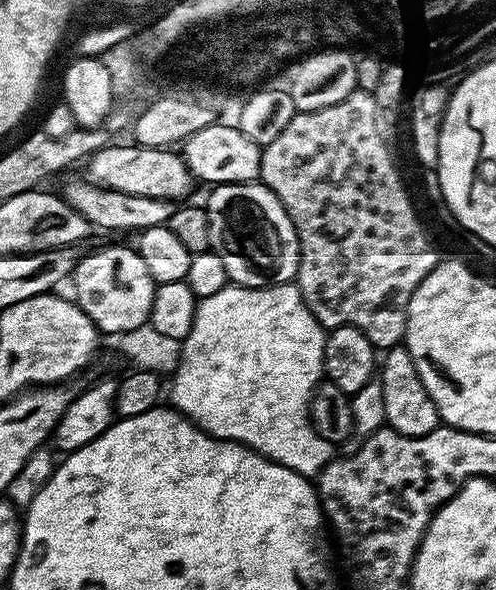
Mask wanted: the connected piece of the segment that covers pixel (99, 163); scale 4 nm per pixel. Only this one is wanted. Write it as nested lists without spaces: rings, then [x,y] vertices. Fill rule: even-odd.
[[[108,144],[86,159],[86,177],[98,186],[117,192],[129,192],[133,196],[149,196],[168,200],[183,200],[191,190],[193,175],[182,153],[158,146],[114,146]],[[179,198],[179,199],[175,199]]]

